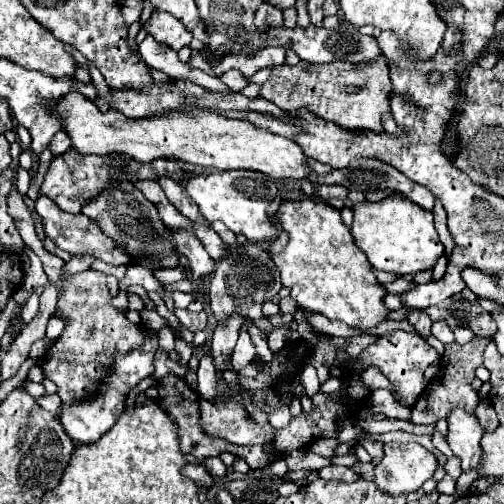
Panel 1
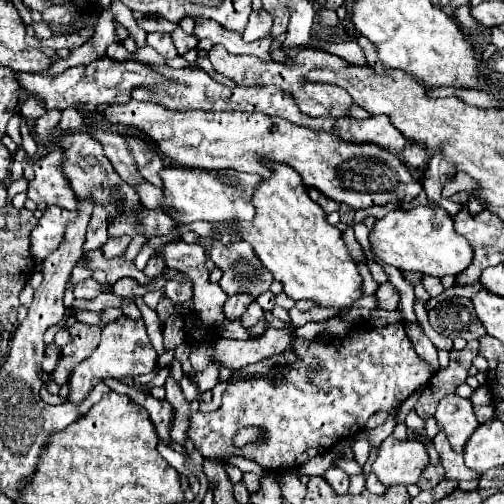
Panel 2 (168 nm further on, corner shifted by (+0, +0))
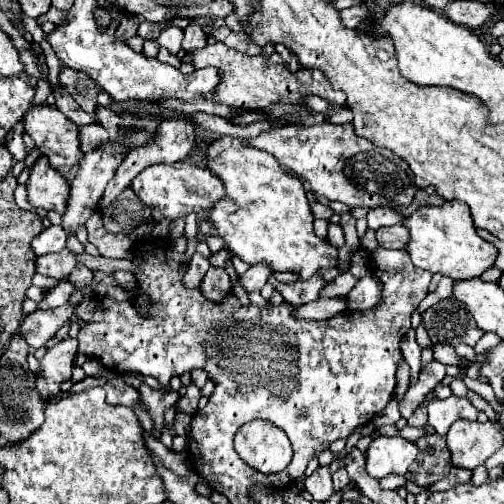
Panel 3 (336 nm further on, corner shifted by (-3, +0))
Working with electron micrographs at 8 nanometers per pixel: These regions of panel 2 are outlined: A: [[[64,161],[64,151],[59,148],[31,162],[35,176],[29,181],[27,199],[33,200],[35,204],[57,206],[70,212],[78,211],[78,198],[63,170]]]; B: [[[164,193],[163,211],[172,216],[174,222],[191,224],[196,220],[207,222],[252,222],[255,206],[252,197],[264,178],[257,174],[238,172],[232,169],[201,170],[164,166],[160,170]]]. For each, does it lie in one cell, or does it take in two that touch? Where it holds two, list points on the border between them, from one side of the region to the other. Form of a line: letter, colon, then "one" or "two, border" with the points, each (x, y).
A: one
B: one

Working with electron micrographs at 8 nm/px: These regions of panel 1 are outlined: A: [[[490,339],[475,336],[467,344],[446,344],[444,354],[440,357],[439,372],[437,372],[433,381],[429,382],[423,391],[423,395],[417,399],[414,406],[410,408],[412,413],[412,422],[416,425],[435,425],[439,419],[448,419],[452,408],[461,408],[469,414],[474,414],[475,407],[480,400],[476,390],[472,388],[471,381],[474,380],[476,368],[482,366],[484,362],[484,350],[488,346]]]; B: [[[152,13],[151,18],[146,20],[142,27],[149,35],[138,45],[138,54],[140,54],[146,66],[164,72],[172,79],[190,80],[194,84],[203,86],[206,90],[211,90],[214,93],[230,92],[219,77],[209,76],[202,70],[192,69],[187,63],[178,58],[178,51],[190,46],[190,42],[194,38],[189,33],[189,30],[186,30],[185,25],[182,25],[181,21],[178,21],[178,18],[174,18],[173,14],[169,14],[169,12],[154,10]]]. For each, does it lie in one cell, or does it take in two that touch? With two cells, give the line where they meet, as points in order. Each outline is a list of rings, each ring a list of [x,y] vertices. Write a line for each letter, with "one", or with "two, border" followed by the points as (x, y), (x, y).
A: one
B: two, border (149, 35), (163, 44), (177, 51)

